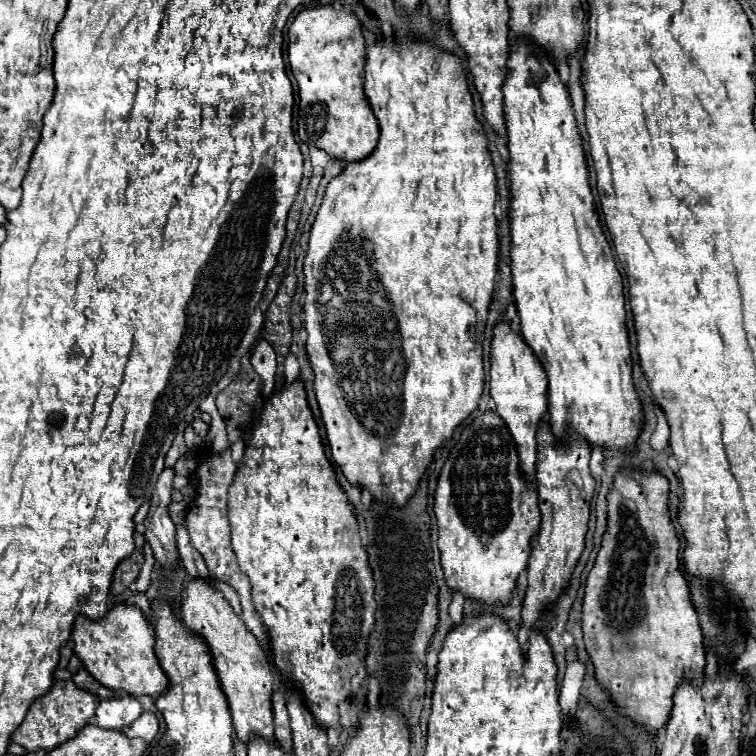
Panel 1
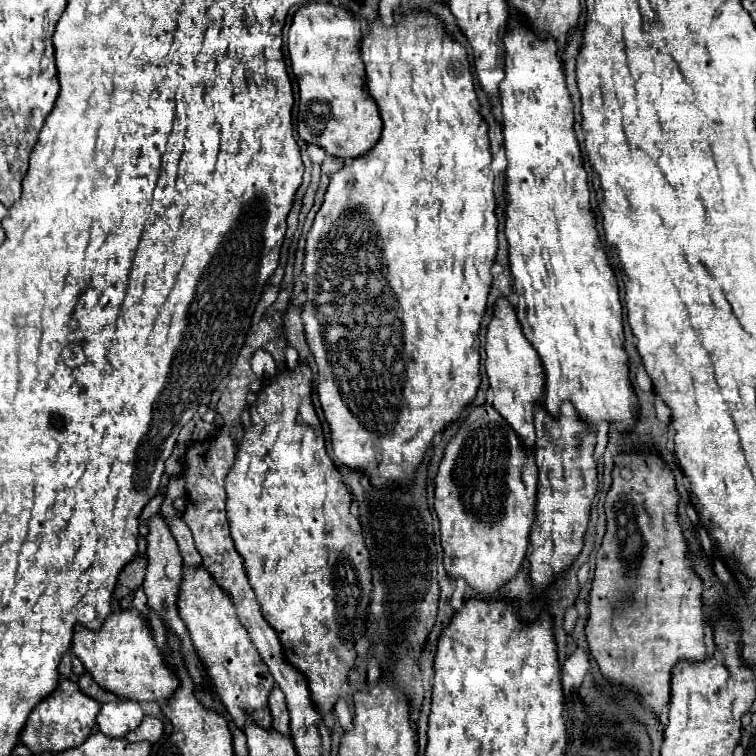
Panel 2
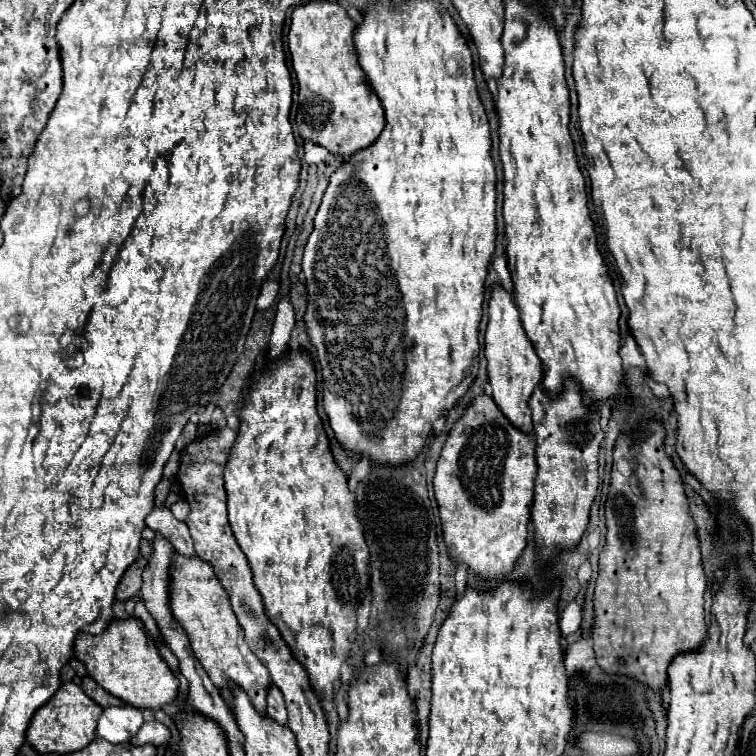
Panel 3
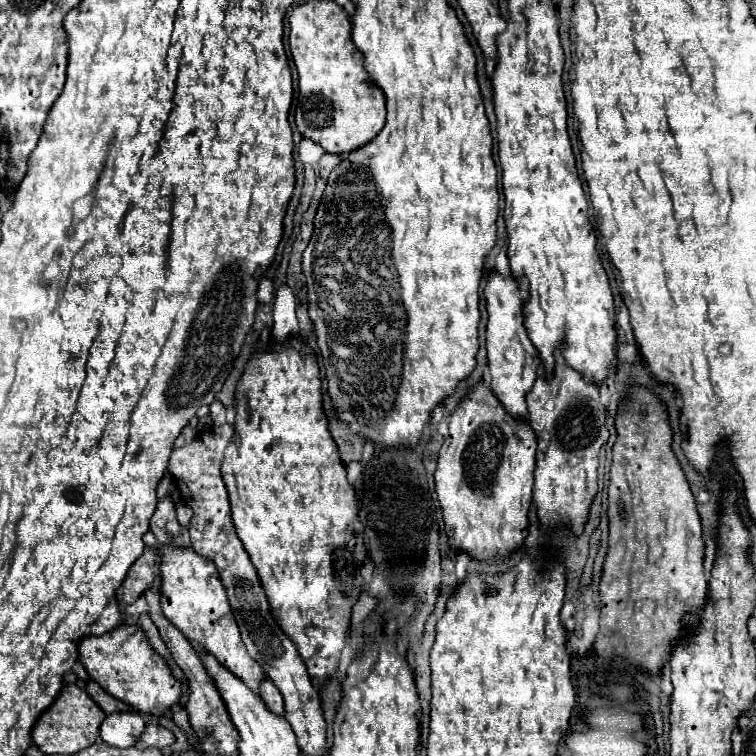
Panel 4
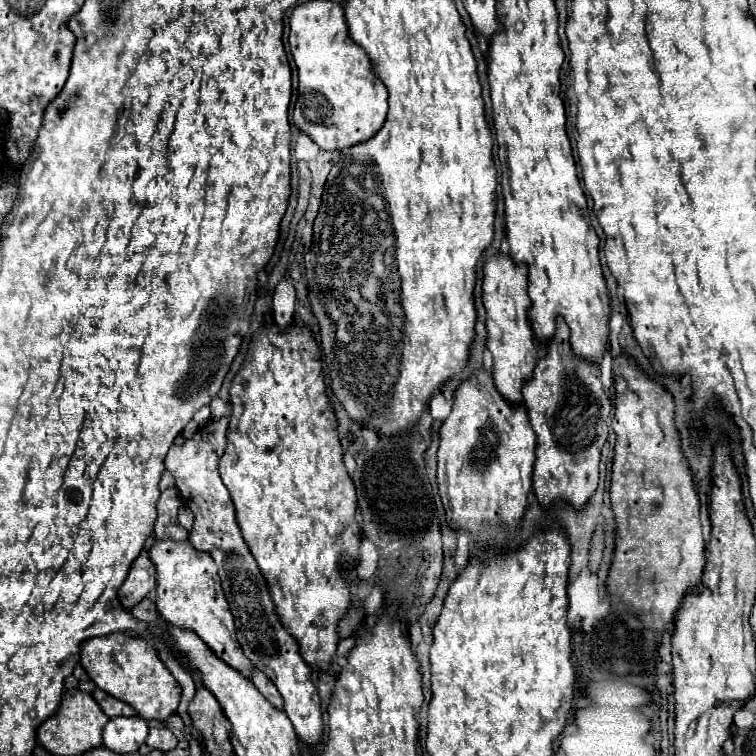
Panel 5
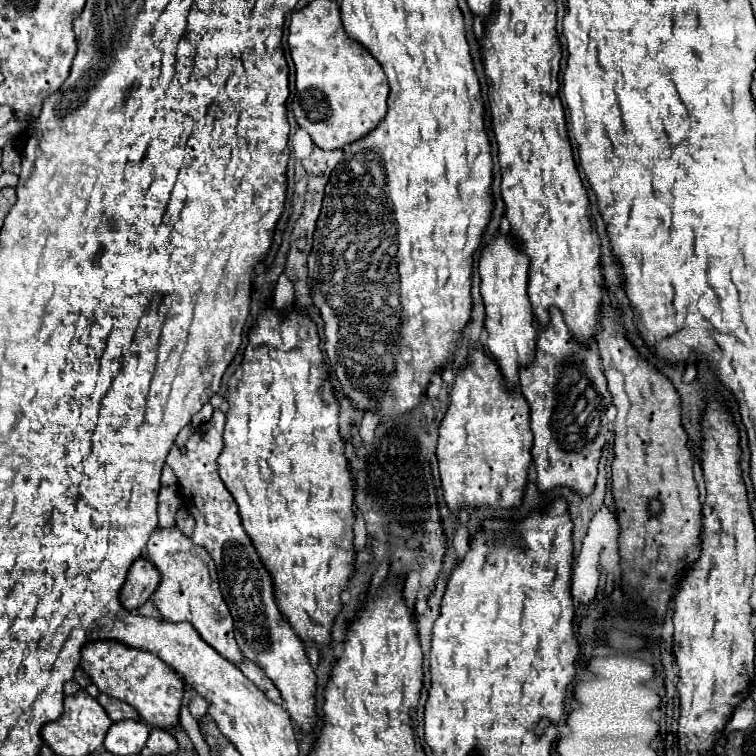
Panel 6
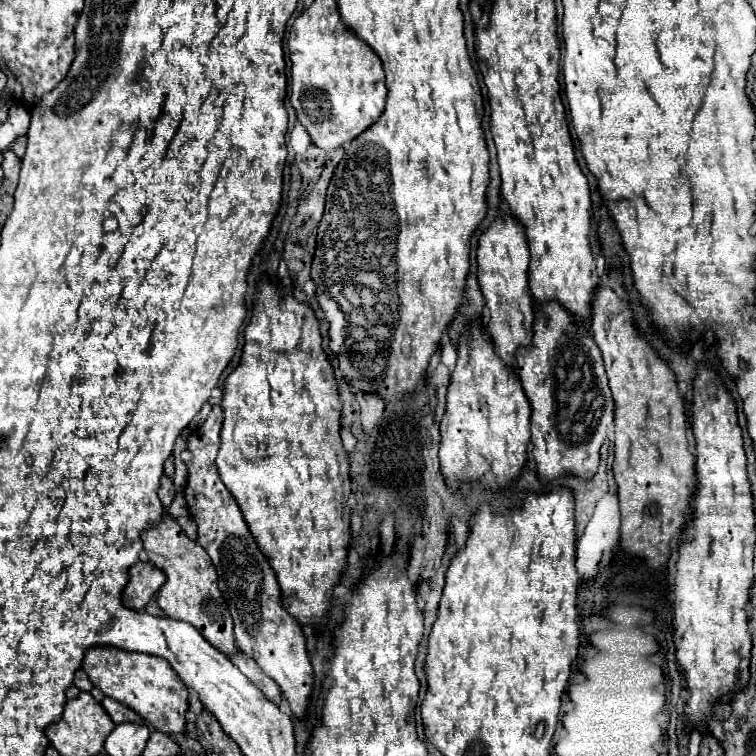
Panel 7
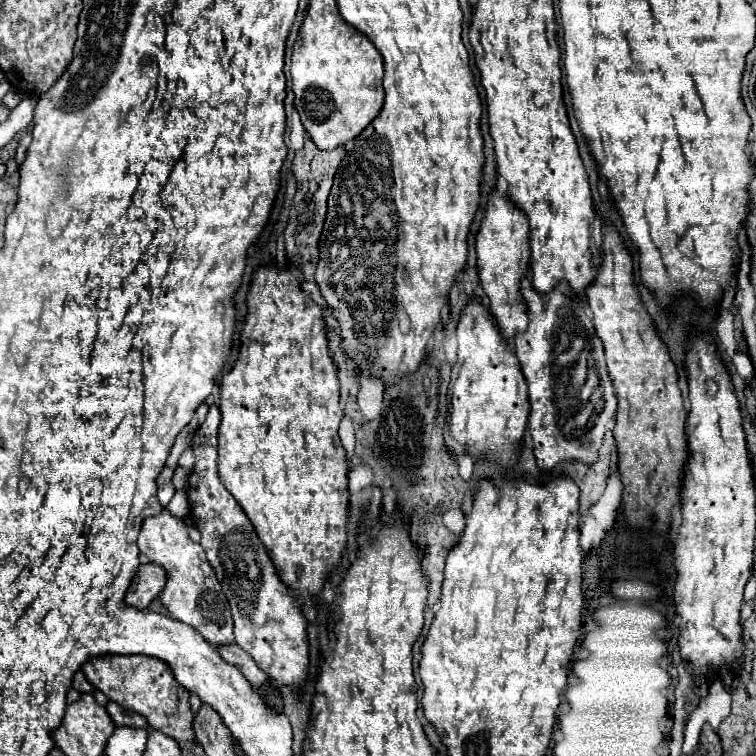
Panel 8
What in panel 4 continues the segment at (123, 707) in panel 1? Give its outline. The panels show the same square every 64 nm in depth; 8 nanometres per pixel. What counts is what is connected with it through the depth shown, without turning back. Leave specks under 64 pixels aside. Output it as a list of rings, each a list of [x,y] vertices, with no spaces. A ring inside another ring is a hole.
[[[112,712],[100,724],[100,738],[114,748],[130,748],[144,728],[146,722],[138,712]]]

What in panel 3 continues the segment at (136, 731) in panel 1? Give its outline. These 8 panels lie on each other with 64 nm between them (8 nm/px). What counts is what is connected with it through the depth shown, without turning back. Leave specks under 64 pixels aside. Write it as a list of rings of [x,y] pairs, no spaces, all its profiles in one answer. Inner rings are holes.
[[[150,720],[150,722],[144,722],[142,728],[136,732],[136,736],[130,738],[130,744],[134,744],[134,746],[142,746],[142,744],[160,746],[168,738],[170,738],[168,728],[162,722],[158,722],[158,720]]]

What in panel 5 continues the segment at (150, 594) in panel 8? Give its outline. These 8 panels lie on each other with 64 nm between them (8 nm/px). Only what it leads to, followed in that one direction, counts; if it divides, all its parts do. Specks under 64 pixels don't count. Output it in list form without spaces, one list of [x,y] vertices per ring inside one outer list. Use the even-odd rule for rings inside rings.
[[[144,550],[138,560],[132,564],[126,582],[118,590],[118,598],[126,610],[136,606],[144,596],[156,588],[156,568],[150,560],[148,550]]]

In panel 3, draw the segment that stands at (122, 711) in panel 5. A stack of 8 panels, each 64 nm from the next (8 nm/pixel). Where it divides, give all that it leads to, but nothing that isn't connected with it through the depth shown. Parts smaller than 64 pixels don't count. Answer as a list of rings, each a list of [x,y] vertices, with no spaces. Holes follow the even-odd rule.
[[[86,676],[84,680],[82,680],[82,690],[92,698],[92,700],[96,700],[102,708],[106,708],[106,706],[120,706],[120,704],[124,704],[122,700],[118,700],[116,696],[112,696],[112,694],[108,694],[104,688],[100,688],[90,676]]]

